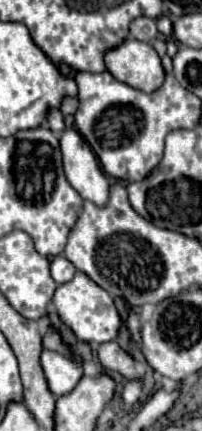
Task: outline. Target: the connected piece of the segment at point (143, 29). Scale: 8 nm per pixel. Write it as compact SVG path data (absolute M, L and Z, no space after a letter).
M136 18L132 24L130 24L130 36L140 40L140 42L150 42L154 40L158 34L158 28L156 28L156 20L154 18Z

